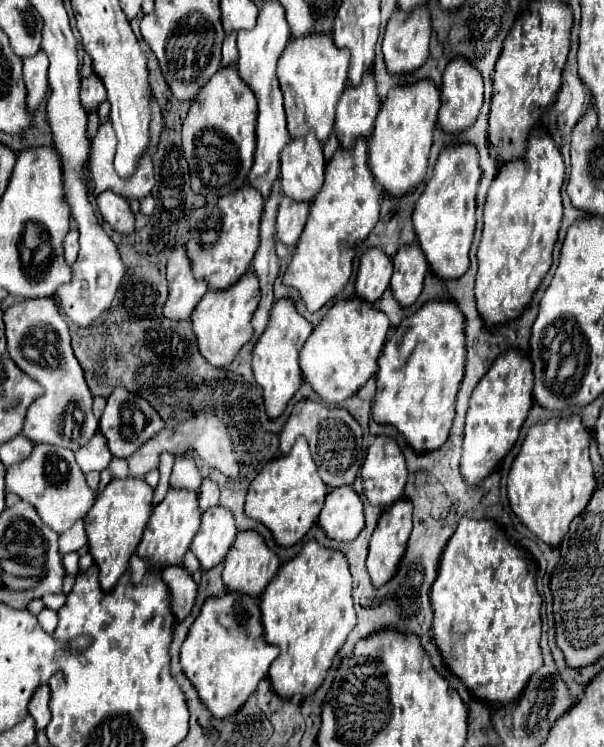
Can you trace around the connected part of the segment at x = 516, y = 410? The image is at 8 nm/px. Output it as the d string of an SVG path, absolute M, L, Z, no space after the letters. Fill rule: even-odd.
M509 349L509 353L501 353L501 357L497 357L497 361L491 365L489 373L481 377L471 393L465 421L461 473L469 485L477 485L481 479L485 479L515 445L519 429L533 405L531 393L533 365L529 365L529 357L519 349Z

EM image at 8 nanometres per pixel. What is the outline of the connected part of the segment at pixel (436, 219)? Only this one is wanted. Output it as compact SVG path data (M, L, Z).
M449 145L443 147L433 175L425 185L425 191L415 203L413 227L419 237L419 245L429 261L431 271L441 279L457 279L469 267L469 247L475 233L475 195L479 189L481 169L477 161L477 149L473 145Z

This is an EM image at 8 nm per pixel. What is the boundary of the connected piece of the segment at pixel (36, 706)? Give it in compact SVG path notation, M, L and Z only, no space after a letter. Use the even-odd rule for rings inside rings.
M39 685L37 693L33 693L33 697L29 699L29 715L35 719L35 727L41 731L47 727L47 723L51 721L51 713L49 713L49 687L47 685Z

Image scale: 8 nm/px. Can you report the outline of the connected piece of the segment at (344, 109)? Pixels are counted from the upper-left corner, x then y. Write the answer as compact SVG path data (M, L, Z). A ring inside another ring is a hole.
M365 73L361 85L347 85L345 93L337 105L335 135L341 147L353 147L357 137L369 137L373 131L375 117L379 113L381 101L375 91L373 73Z

